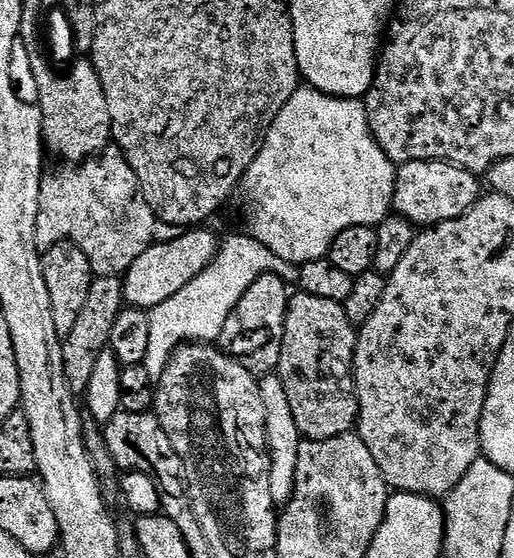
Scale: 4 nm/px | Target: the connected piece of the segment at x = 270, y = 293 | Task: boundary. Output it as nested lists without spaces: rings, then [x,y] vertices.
[[[280,273],[259,276],[259,280],[255,280],[255,284],[247,288],[247,292],[243,292],[239,304],[235,304],[235,308],[227,316],[227,324],[223,324],[219,339],[219,349],[243,364],[243,368],[247,368],[255,376],[274,373],[283,352],[283,332],[287,324],[291,289],[281,277]]]

